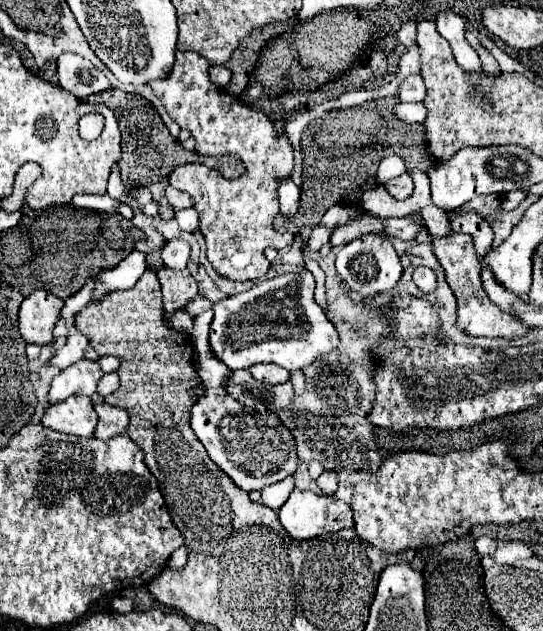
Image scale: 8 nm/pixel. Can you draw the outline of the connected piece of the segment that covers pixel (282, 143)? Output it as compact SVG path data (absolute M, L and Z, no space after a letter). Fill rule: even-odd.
M176 51L174 69L168 79L150 83L156 97L166 107L168 115L182 127L188 129L196 141L196 155L200 157L222 157L222 155L234 155L244 163L244 173L236 179L222 177L216 169L210 169L202 163L188 163L182 167L176 167L168 181L172 187L186 191L194 199L194 209L200 215L200 231L208 245L208 259L214 265L214 269L234 281L248 281L258 279L268 271L268 259L264 257L266 247L288 247L294 243L294 235L282 235L272 227L272 221L280 213L278 209L278 187L282 179L290 177L294 169L294 149L286 135L276 135L276 127L272 119L256 109L250 109L242 105L238 99L216 87L208 74L210 63L198 53L188 51Z

